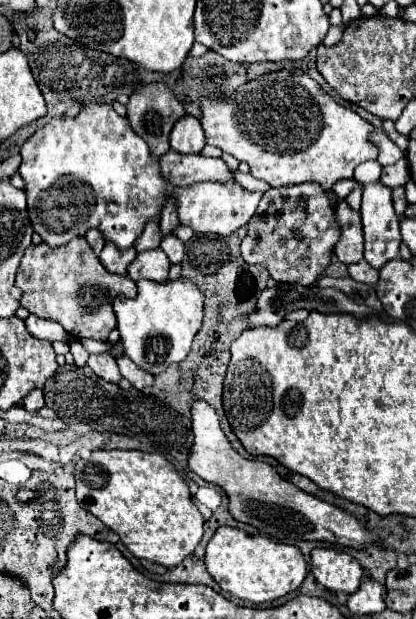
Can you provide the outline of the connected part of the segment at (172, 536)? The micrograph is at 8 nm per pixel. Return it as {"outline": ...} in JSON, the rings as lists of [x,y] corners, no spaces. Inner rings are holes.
{"outline":[[[95,450],[89,458],[75,464],[75,484],[79,504],[97,516],[107,528],[119,534],[121,542],[129,548],[135,558],[145,558],[167,568],[173,568],[183,562],[189,554],[195,552],[203,536],[203,516],[191,500],[187,482],[175,470],[175,466],[161,454],[141,452],[141,450]]]}

